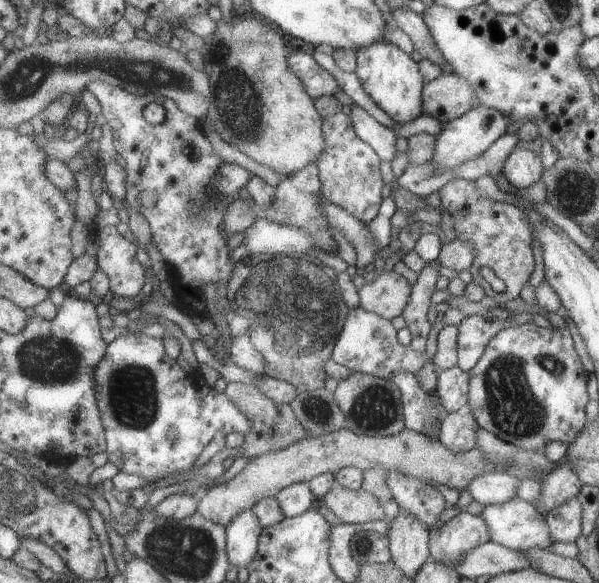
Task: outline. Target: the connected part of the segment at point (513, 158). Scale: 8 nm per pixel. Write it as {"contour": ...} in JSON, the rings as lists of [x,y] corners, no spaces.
{"contour":[[[512,147],[504,160],[501,172],[515,190],[526,188],[541,178],[542,163],[538,150],[534,147],[520,149]]]}

